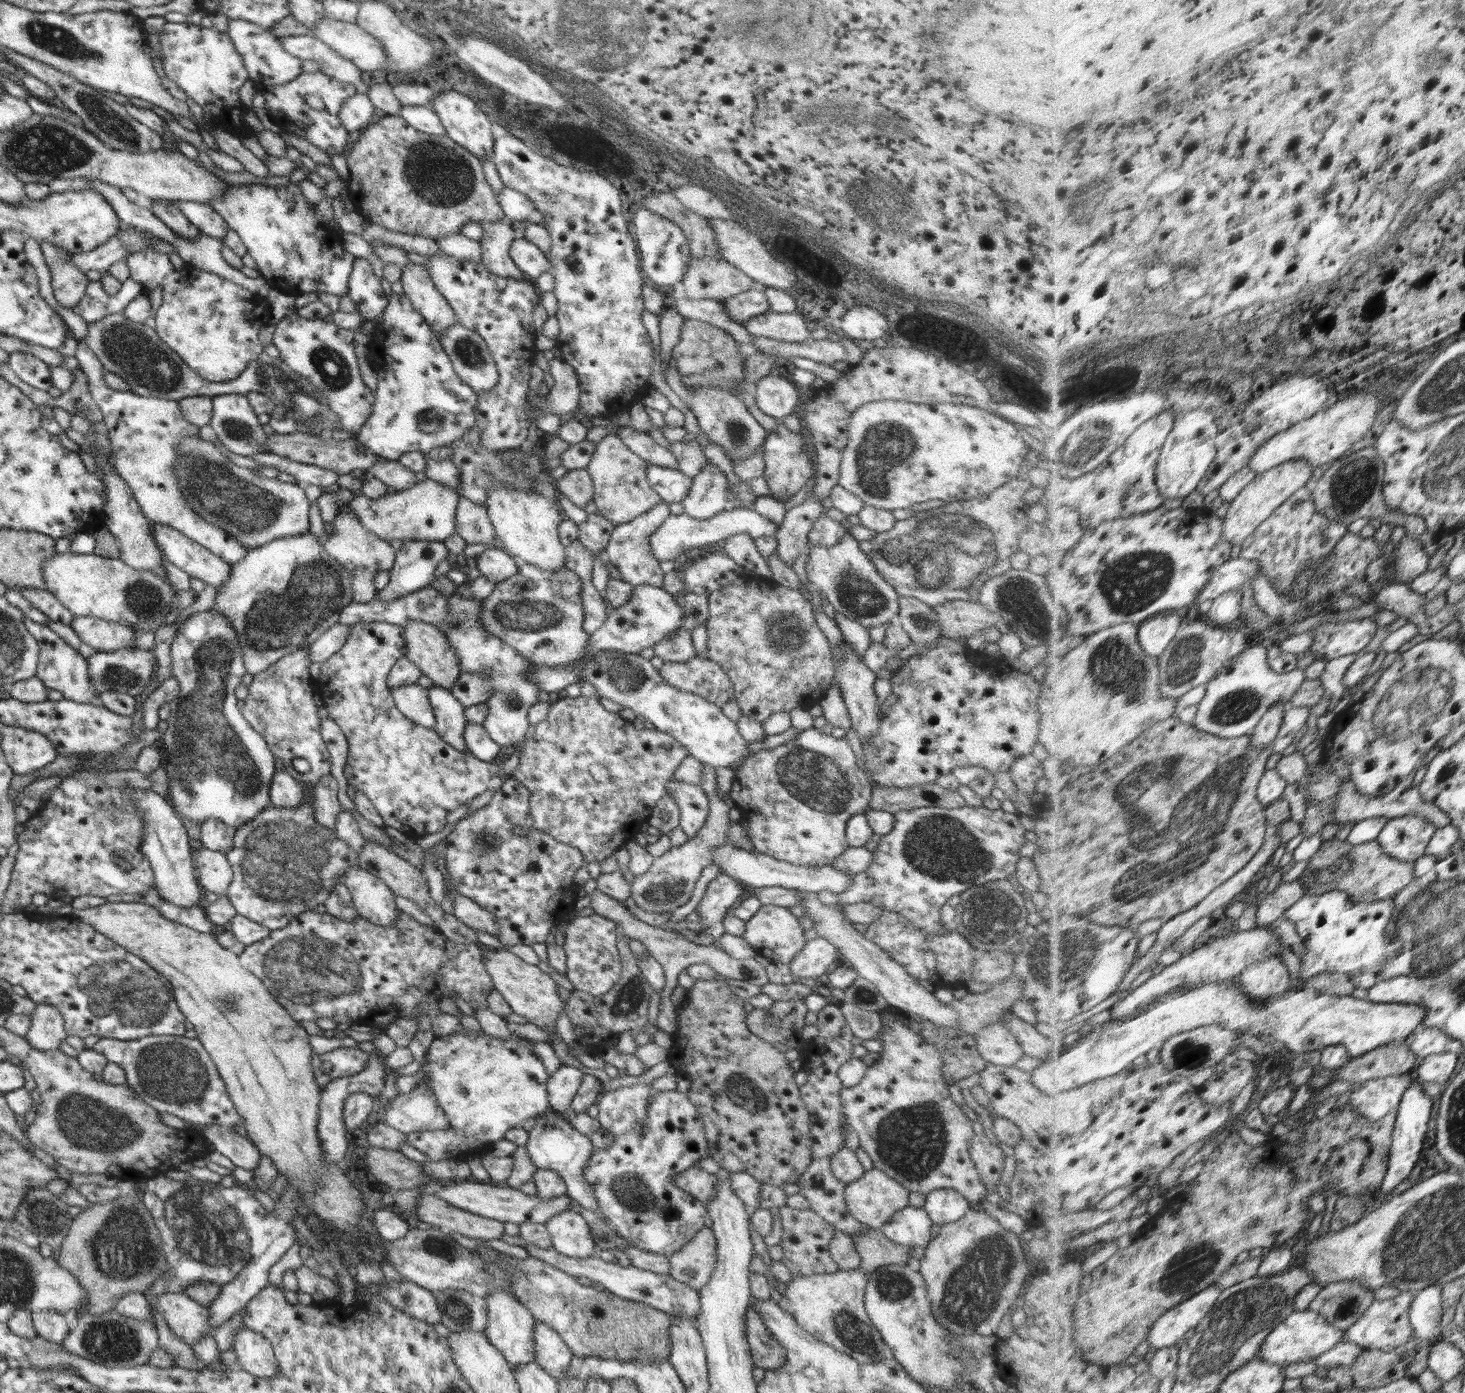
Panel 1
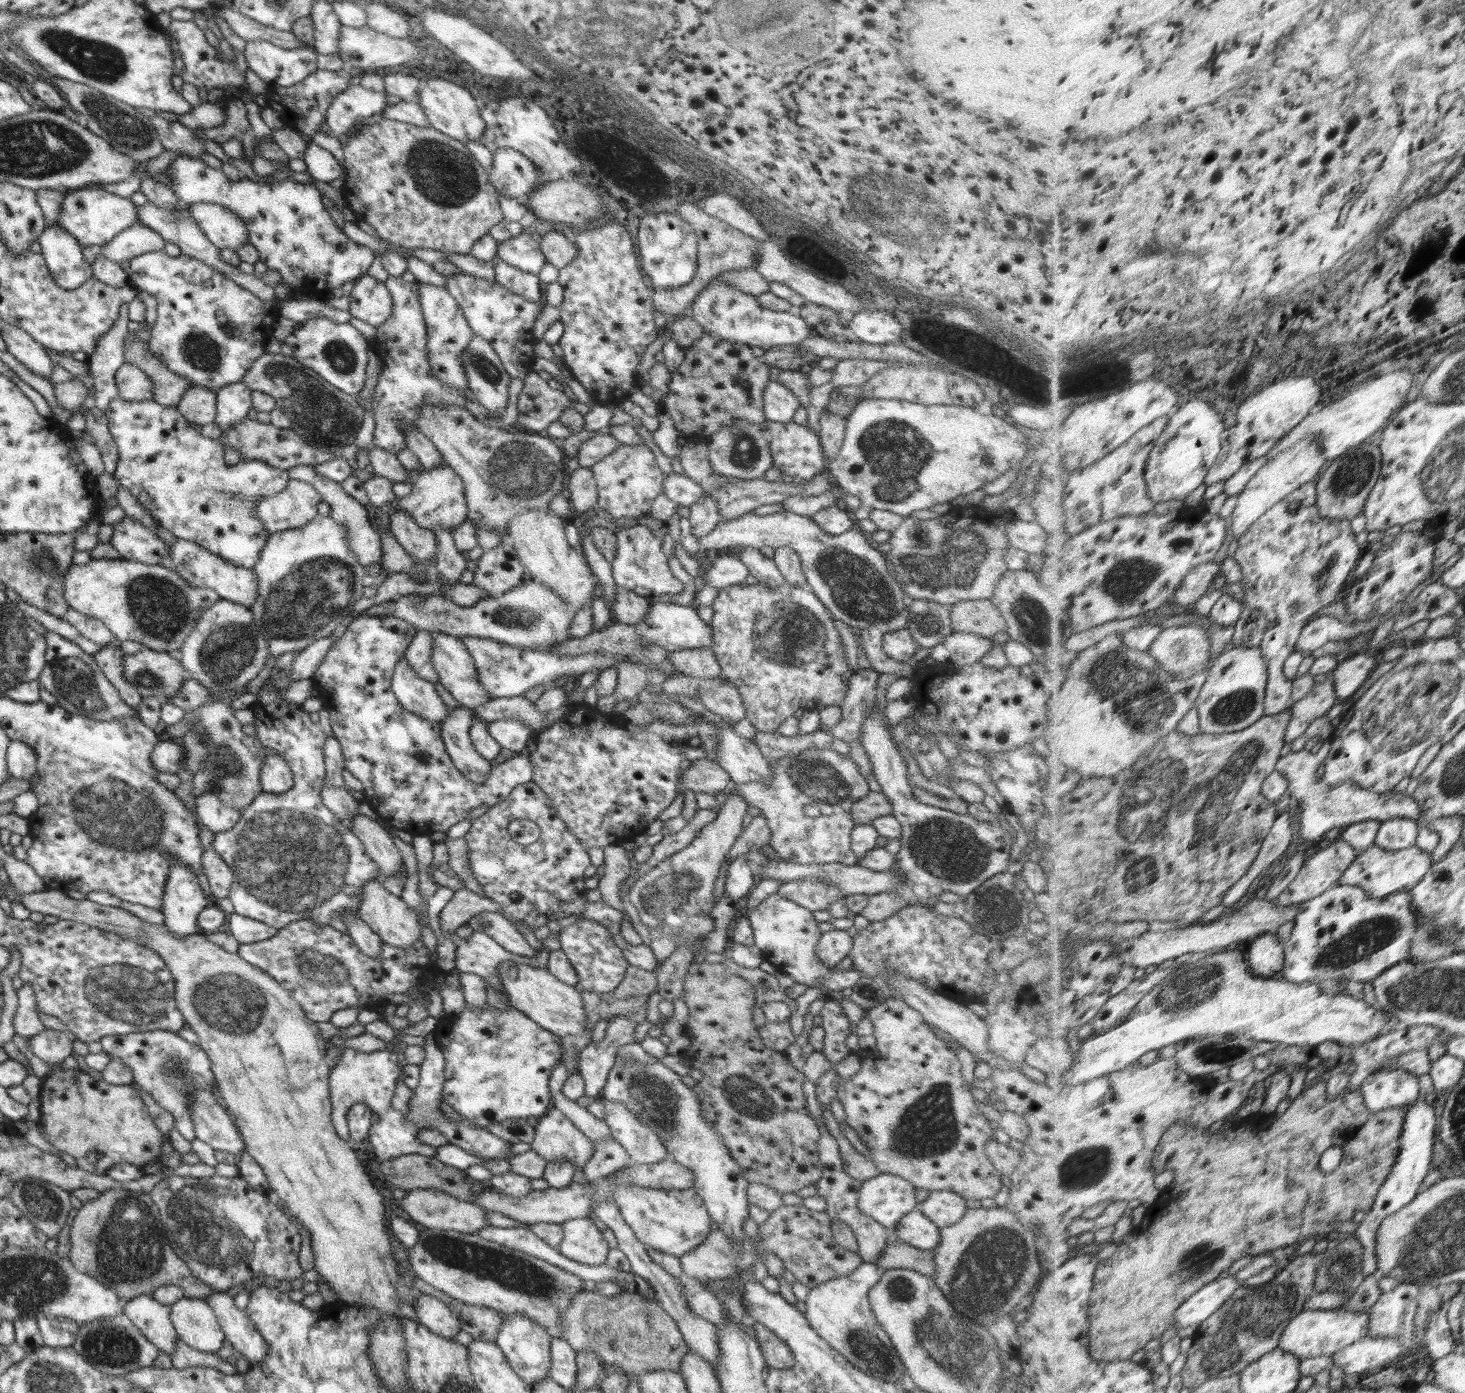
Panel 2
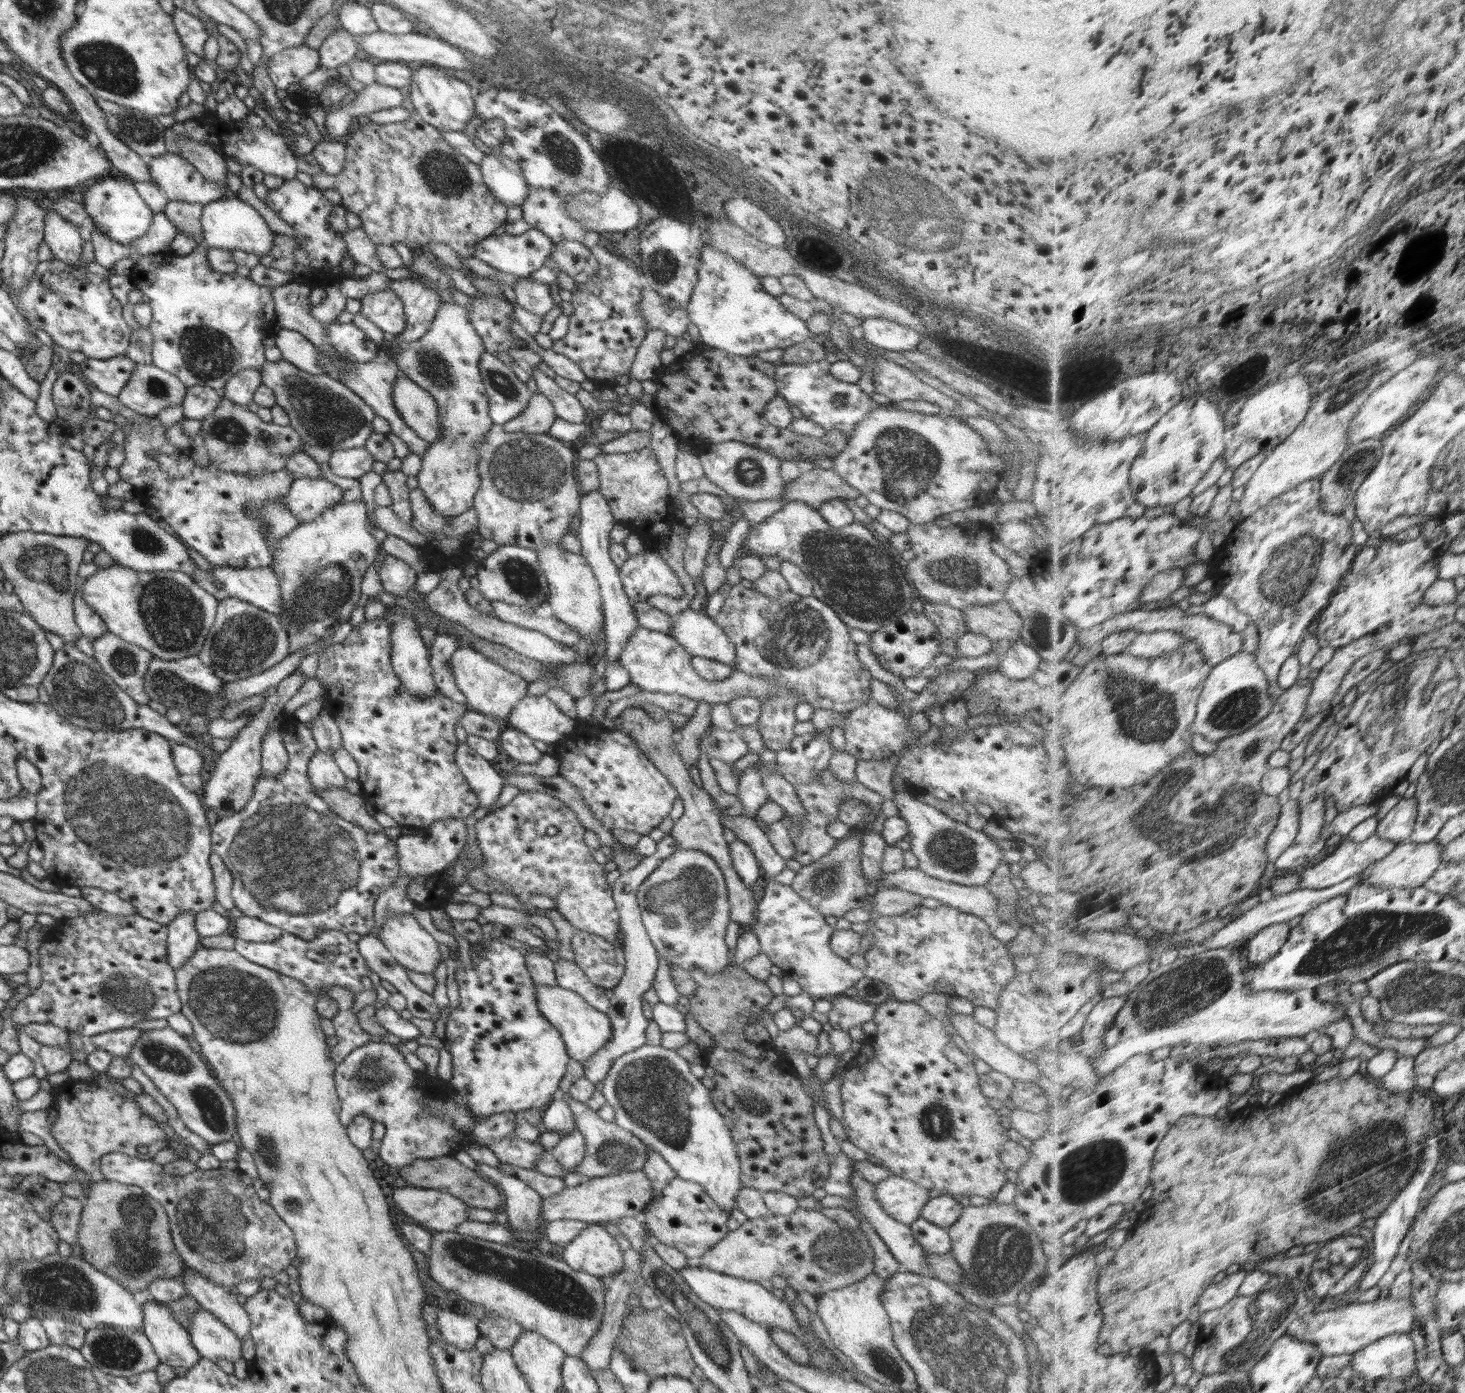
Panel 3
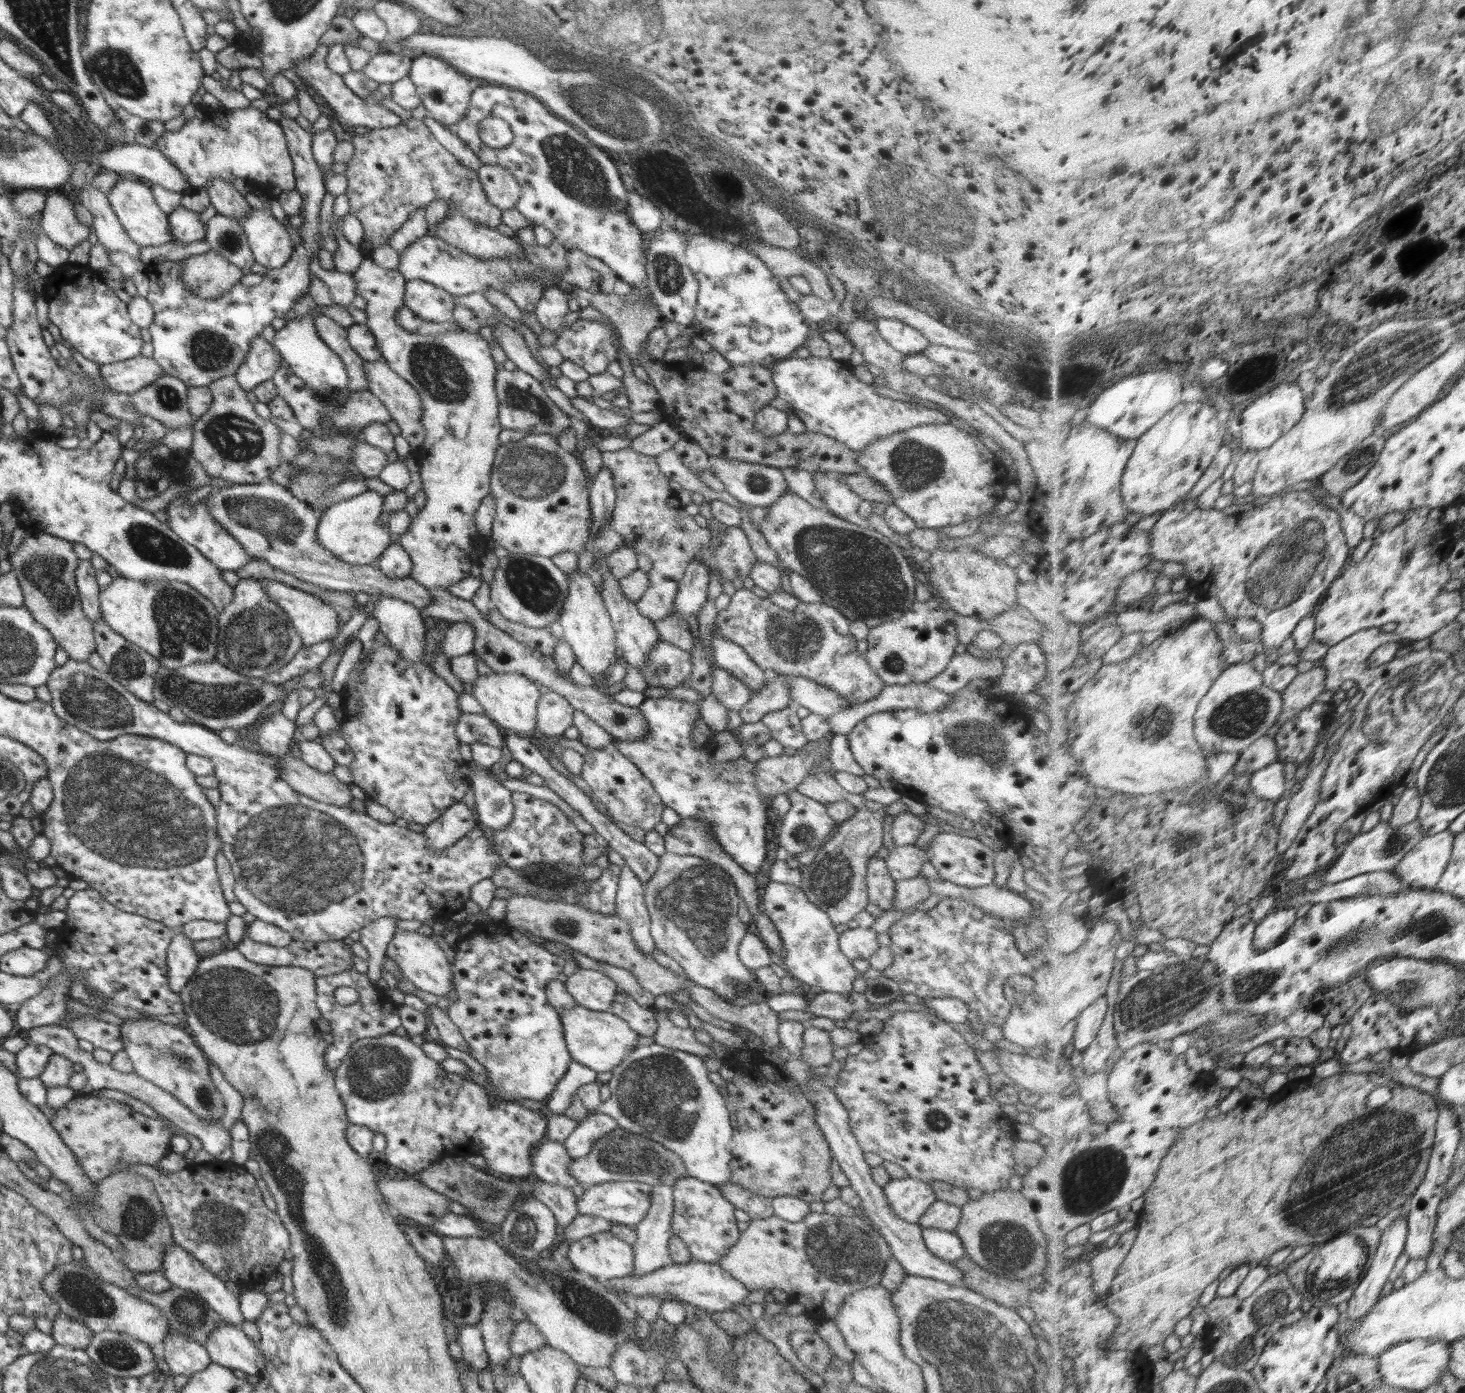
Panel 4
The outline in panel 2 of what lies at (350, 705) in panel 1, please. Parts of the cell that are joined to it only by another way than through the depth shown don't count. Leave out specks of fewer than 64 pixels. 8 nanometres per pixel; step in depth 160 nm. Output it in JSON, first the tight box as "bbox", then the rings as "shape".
{"bbox":[311,614,533,837],"shape":[[[360,614],[329,646],[311,678],[322,697],[323,708],[329,712],[333,736],[341,744],[344,766],[363,784],[361,798],[389,826],[405,830],[413,837],[418,834],[430,836],[433,832],[446,833],[451,826],[467,818],[474,808],[482,804],[494,806],[502,802],[515,786],[533,780],[533,766],[528,753],[492,766],[489,776],[480,784],[468,780],[454,766],[445,749],[441,722],[420,718],[397,701],[391,688],[395,664],[404,656],[417,631],[417,628],[396,617]]]}

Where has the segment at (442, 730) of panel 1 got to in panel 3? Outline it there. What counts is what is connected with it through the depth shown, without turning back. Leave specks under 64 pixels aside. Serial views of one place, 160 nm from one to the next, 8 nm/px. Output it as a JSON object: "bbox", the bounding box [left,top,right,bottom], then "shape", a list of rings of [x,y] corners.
{"bbox":[455,742,504,808],"shape":[[[467,742],[457,743],[455,759],[466,782],[476,793],[479,806],[482,808],[494,806],[504,786],[504,778],[492,767],[491,761],[476,754]]]}

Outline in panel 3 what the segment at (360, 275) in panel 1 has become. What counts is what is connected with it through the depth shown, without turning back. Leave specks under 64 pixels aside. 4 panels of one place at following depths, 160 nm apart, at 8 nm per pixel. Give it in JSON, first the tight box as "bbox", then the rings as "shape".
{"bbox":[360,286,406,338],"shape":[[[385,286],[378,292],[369,292],[361,298],[360,313],[391,338],[402,334],[406,328],[403,302],[392,289]]]}

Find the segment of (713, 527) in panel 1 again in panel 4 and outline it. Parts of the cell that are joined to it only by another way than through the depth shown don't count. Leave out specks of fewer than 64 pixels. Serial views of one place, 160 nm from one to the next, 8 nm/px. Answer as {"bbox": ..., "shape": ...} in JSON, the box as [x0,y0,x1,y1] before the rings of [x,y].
{"bbox":[758,489,916,628],"shape":[[[789,489],[784,491],[784,494],[780,495],[780,498],[777,498],[776,503],[766,507],[767,516],[763,519],[761,524],[759,524],[758,529],[763,532],[764,538],[770,549],[774,550],[778,554],[778,558],[782,560],[782,566],[788,568],[789,571],[795,572],[800,576],[804,576],[812,580],[812,584],[816,587],[816,590],[820,593],[820,596],[823,598],[823,602],[828,604],[828,606],[836,607],[836,610],[839,610],[846,618],[849,618],[850,621],[854,619],[863,620],[870,628],[875,628],[875,626],[880,626],[883,622],[892,622],[906,612],[914,602],[916,602],[915,583],[914,583],[914,572],[902,550],[896,541],[890,541],[886,536],[883,536],[877,530],[874,530],[872,527],[860,523],[857,520],[845,521],[844,519],[838,518],[836,515],[832,514],[828,510],[822,510],[820,508],[814,508],[809,502],[806,502],[803,498],[800,498],[797,494],[794,494]]]}

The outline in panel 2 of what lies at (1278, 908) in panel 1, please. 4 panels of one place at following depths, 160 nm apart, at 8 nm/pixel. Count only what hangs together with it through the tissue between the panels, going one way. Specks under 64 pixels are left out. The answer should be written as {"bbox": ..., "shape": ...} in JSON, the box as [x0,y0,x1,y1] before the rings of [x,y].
{"bbox":[1276,837,1361,908],"shape":[[[1339,837],[1332,843],[1324,844],[1318,848],[1312,856],[1306,861],[1298,874],[1294,883],[1282,894],[1282,897],[1276,901],[1280,908],[1284,906],[1302,905],[1311,899],[1326,893],[1326,891],[1338,886],[1344,878],[1348,869],[1359,859],[1361,854],[1346,839]]]}

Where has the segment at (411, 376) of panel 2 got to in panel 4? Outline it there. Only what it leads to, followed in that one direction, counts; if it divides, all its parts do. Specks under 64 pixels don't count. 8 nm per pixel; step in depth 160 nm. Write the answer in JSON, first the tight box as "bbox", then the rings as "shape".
{"bbox":[401,280,453,322],"shape":[[[405,280],[401,301],[412,312],[428,322],[452,321],[453,296],[439,286],[423,280]]]}

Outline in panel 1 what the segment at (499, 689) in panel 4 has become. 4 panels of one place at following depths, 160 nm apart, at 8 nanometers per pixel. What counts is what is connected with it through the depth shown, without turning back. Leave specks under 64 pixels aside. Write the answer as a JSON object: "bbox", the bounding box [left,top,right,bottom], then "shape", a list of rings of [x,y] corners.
{"bbox":[405,620,461,691],"shape":[[[415,620],[405,624],[406,656],[434,685],[451,691],[461,675],[457,654],[437,625]]]}

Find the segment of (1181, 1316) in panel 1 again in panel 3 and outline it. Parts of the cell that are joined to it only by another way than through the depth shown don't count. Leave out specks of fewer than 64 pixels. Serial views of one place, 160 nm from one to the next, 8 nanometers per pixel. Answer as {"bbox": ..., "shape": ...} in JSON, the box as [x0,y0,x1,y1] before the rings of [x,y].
{"bbox":[1198,1267,1250,1314],"shape":[[[1242,1267],[1239,1271],[1227,1275],[1223,1281],[1210,1285],[1198,1302],[1200,1314],[1222,1308],[1240,1295],[1242,1285],[1249,1273],[1250,1267]]]}

